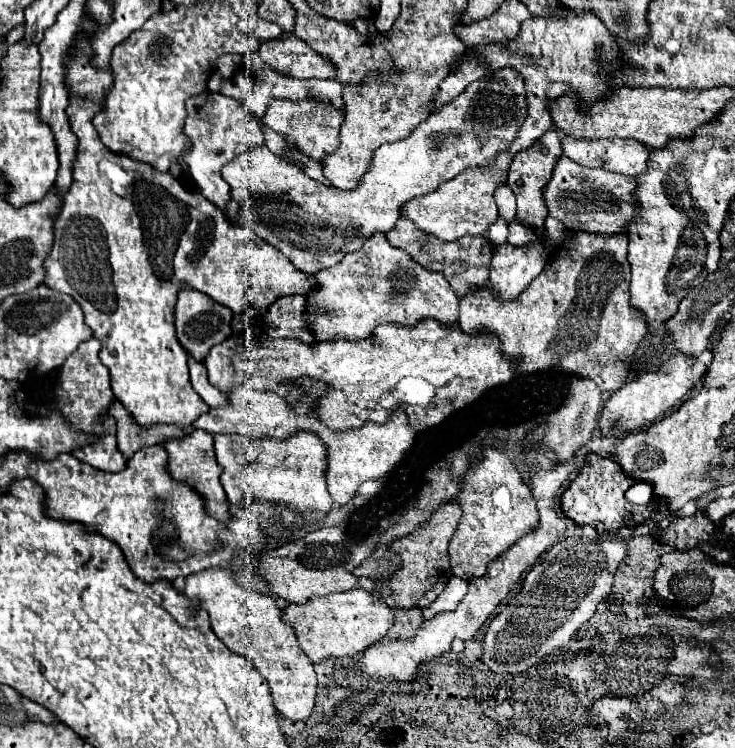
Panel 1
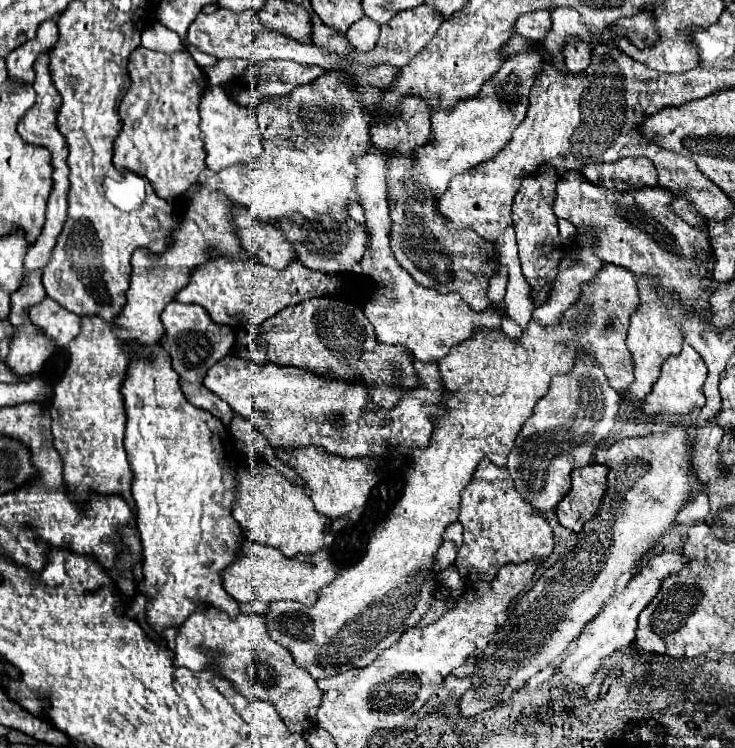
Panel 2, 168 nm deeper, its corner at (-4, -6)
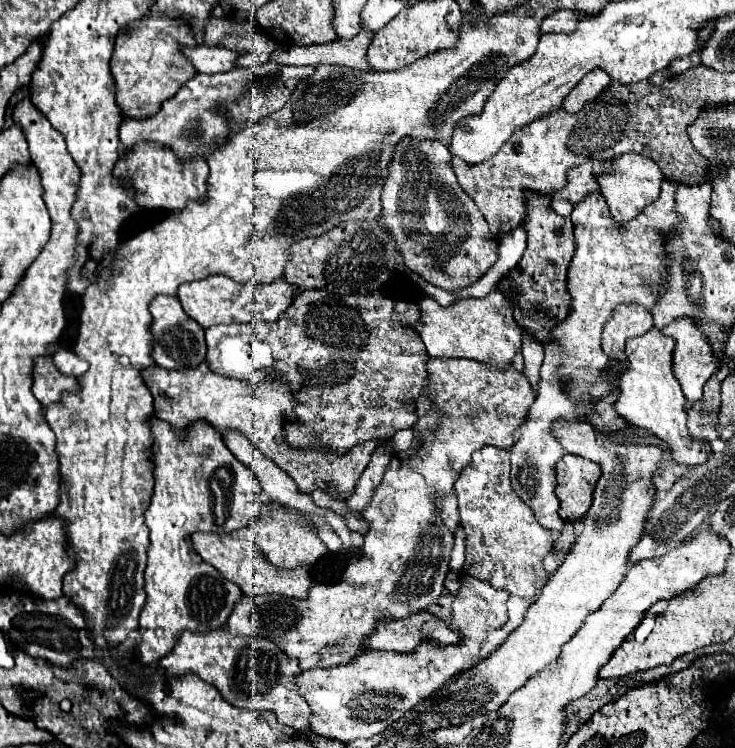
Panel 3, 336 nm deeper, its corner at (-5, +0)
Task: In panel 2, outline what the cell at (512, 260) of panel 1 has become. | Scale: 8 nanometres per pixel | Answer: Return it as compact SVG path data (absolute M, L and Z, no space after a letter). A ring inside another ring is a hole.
M503 312L503 318L501 318L501 324L503 324L503 332L511 338L511 340L519 340L521 338L521 330L519 330L519 326Z

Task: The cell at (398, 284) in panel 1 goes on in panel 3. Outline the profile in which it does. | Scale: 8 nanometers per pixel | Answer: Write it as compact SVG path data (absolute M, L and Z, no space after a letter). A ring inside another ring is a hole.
M492 292L484 298L458 300L452 306L440 306L432 296L422 294L416 300L420 308L418 322L412 328L420 334L428 354L432 358L474 358L490 366L506 368L512 362L514 350L520 348L522 330L512 316L512 304L502 296L502 292Z

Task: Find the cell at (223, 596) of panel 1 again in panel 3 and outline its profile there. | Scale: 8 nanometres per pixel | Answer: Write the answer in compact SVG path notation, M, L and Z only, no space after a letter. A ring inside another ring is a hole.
M228 628L208 632L184 630L174 650L166 654L158 666L166 670L166 676L182 676L186 672L198 674L202 680L216 686L224 700L238 708L256 712L272 710L282 724L292 726L298 732L308 732L310 728L310 706L298 694L298 684L294 682L294 678L302 674L300 662L286 656L272 640L238 636Z

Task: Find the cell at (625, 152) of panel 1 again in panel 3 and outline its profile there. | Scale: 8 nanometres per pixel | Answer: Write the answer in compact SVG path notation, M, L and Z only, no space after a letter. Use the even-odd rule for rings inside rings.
M620 154L610 160L610 166L612 166L610 172L596 174L596 182L600 184L600 192L606 198L606 204L614 220L618 222L632 220L648 204L658 200L660 184L664 176L662 176L662 170L652 160L646 160L646 156L640 156L640 154Z

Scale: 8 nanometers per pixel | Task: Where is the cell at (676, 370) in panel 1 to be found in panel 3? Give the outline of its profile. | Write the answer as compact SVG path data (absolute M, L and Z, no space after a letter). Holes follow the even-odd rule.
M690 318L674 320L664 328L664 334L676 340L672 370L682 392L688 402L698 402L702 398L704 382L718 368L718 360L712 356L712 346Z

